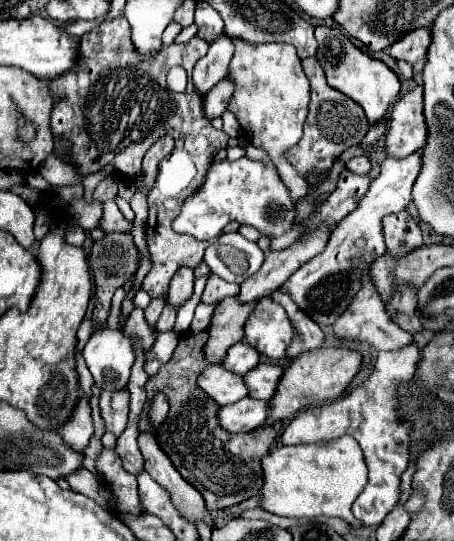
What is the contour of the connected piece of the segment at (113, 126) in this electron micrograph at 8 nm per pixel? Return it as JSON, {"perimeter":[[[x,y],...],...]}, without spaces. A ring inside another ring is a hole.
{"perimeter":[[[121,16],[105,24],[101,32],[93,30],[93,32],[83,34],[79,38],[79,62],[67,74],[63,74],[63,78],[51,80],[51,96],[55,96],[55,102],[57,102],[55,108],[51,110],[51,128],[55,136],[63,136],[73,144],[69,150],[71,162],[81,176],[87,176],[91,172],[101,170],[105,164],[111,164],[115,168],[115,174],[121,180],[131,180],[137,176],[139,164],[151,144],[155,144],[163,134],[171,134],[171,138],[175,140],[173,152],[167,158],[163,158],[159,164],[155,188],[149,194],[149,218],[147,218],[145,230],[147,230],[147,250],[149,250],[149,258],[153,266],[141,282],[141,288],[149,292],[149,296],[159,296],[167,292],[169,280],[179,268],[187,266],[194,269],[197,267],[197,264],[203,260],[205,248],[209,246],[207,241],[191,238],[189,234],[173,232],[171,222],[179,216],[179,206],[183,206],[183,202],[203,185],[207,166],[211,166],[215,154],[221,148],[227,148],[229,136],[225,132],[215,130],[211,122],[203,118],[203,94],[199,94],[193,84],[189,84],[189,88],[183,94],[173,96],[165,82],[167,70],[175,64],[181,66],[185,58],[187,58],[187,74],[191,76],[195,62],[207,54],[207,48],[209,44],[203,42],[203,38],[193,36],[187,44],[175,44],[175,42],[169,46],[163,44],[163,48],[155,56],[143,56],[135,50],[131,42],[129,22]]]}

